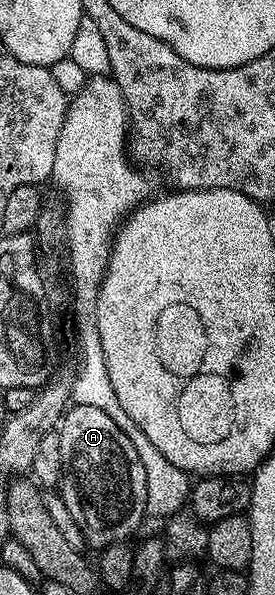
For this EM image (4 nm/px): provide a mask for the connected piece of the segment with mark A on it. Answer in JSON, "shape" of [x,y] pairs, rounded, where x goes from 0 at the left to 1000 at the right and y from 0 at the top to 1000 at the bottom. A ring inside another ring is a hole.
{"shape":[[[265,681],[222,699],[215,713],[222,733],[222,775],[244,793],[244,805],[280,817],[295,830],[295,847],[273,852],[273,867],[291,881],[295,896],[309,911],[331,921],[378,923],[411,914],[451,914],[469,897],[513,879],[513,871],[531,871],[527,844],[535,842],[535,798],[520,795],[520,775],[505,775],[505,761],[491,761],[491,748],[375,694],[375,687],[345,687],[331,681]]]}

